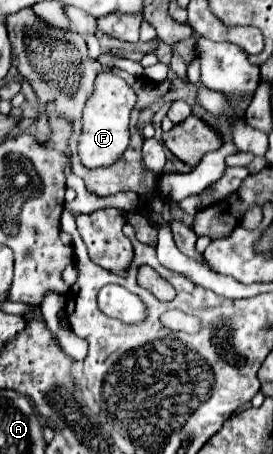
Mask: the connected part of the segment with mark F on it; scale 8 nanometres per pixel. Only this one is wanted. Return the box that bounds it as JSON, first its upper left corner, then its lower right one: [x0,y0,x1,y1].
[77,53,141,169]

